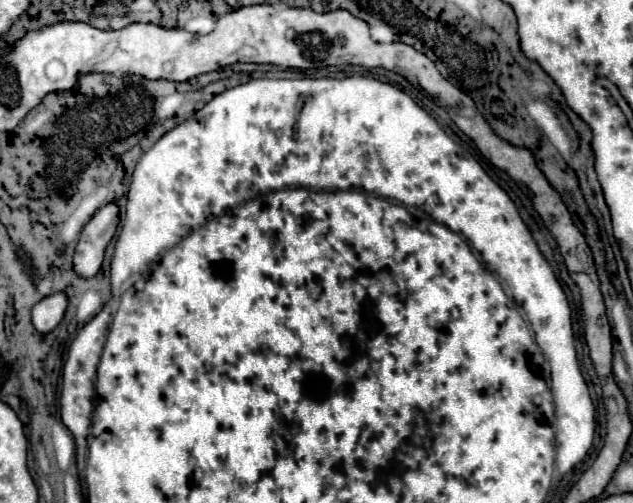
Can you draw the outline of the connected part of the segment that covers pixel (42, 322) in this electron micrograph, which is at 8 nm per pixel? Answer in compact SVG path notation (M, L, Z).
M63 291L55 293L55 295L49 295L49 297L43 297L31 309L35 329L41 331L41 333L49 333L51 329L55 329L57 323L63 319L67 303L69 303L69 299L67 299L67 295Z

